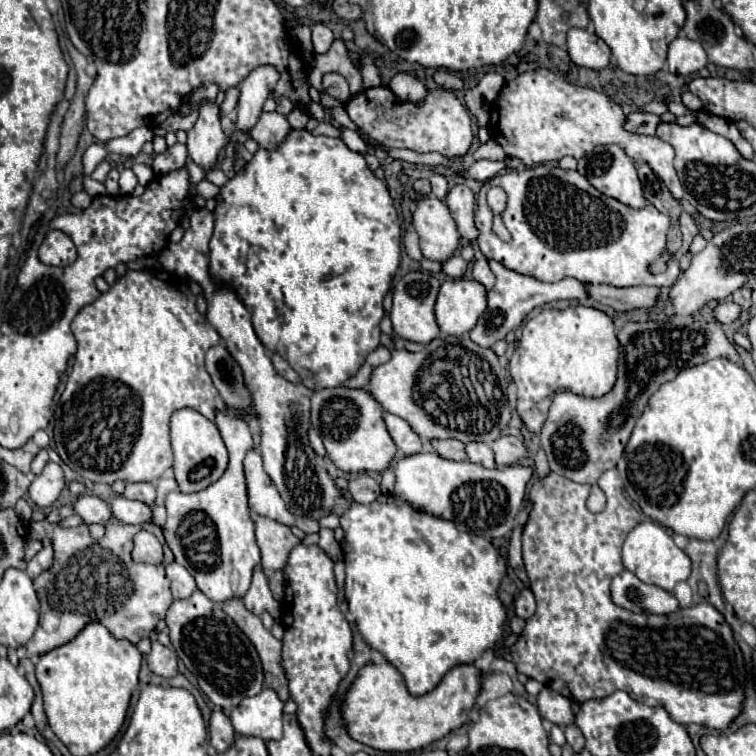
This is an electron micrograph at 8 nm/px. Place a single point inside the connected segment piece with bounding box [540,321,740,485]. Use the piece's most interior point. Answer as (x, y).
(582, 437)

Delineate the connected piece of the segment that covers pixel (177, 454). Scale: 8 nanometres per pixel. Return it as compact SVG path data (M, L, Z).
M190 407L178 409L170 419L170 435L174 449L174 473L180 491L184 493L202 491L222 477L222 473L228 467L228 451L214 421L206 419L202 413Z

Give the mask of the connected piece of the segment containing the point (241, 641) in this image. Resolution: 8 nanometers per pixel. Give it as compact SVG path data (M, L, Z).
M196 591L188 599L176 599L166 613L166 625L178 657L214 705L232 711L244 697L254 697L264 689L262 665L254 645L222 611L220 603L210 601L202 591Z

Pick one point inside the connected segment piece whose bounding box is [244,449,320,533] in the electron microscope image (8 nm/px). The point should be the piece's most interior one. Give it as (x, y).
(263, 498)

